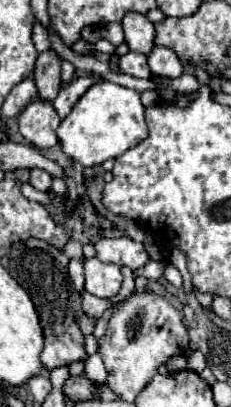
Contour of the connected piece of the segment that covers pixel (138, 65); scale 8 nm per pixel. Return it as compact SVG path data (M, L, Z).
M132 51L120 57L120 71L128 73L132 77L142 77L142 79L150 79L152 77L152 71L148 67L146 55L132 53Z

